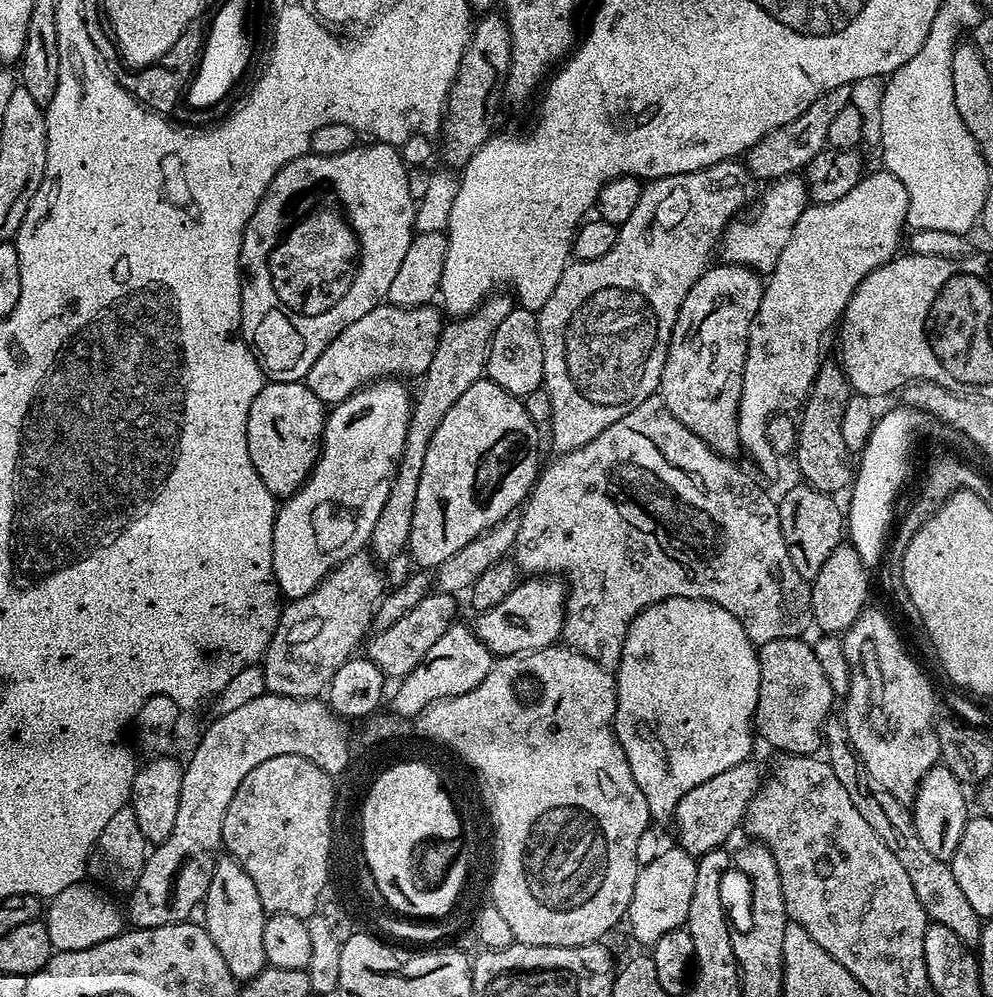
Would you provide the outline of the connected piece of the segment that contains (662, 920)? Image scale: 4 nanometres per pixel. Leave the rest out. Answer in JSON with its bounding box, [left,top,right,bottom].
[626,846,698,945]

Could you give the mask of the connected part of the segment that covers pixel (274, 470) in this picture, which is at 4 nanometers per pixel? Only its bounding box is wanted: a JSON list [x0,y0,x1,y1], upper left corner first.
[246,382,326,498]

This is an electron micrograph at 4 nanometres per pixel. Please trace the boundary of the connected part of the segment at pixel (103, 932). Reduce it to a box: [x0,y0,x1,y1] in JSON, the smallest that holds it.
[43,882,125,952]

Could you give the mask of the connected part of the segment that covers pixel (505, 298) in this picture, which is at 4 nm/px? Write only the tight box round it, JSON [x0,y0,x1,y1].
[370,292,513,561]

